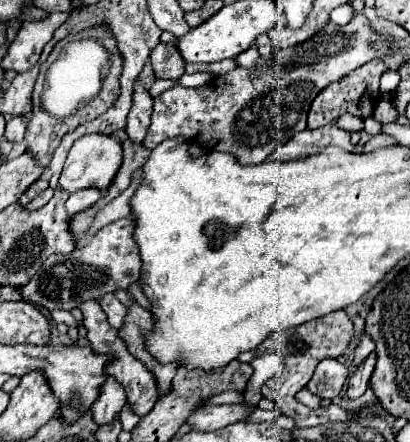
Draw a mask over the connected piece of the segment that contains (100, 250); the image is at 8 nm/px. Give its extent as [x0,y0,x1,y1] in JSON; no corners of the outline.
[20,219,140,311]

